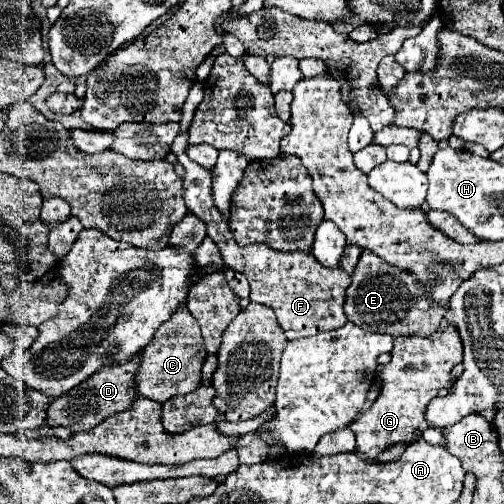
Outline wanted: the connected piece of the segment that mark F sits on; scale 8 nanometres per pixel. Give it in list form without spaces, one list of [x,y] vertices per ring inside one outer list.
[[[187,131],[179,133],[171,145],[173,155],[177,155],[179,163],[187,171],[183,179],[185,205],[193,215],[197,215],[207,225],[207,235],[219,245],[221,257],[227,263],[227,267],[247,277],[251,285],[251,301],[263,303],[275,311],[277,321],[281,329],[285,331],[287,339],[311,337],[321,331],[333,331],[333,329],[343,327],[347,323],[347,317],[343,313],[343,303],[345,303],[345,291],[351,283],[351,275],[343,271],[341,267],[335,267],[335,269],[323,267],[311,253],[301,253],[301,251],[283,253],[283,251],[271,249],[265,243],[239,247],[233,239],[233,233],[227,227],[227,221],[223,219],[221,211],[213,203],[209,171],[193,163],[185,153],[187,139],[189,139]]]

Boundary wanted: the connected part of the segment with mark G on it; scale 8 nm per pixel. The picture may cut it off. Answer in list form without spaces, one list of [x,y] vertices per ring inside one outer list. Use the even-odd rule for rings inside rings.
[[[447,325],[437,339],[397,337],[391,351],[391,361],[377,369],[383,387],[369,411],[361,413],[351,427],[357,435],[357,449],[375,459],[391,443],[413,443],[421,437],[419,423],[425,419],[427,405],[437,397],[439,389],[453,383],[451,369],[463,361],[463,345],[457,329]]]

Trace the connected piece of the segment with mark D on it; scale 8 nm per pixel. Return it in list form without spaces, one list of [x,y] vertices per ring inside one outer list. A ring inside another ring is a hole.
[[[135,355],[123,365],[107,365],[95,371],[87,381],[73,387],[69,393],[55,397],[47,409],[47,427],[69,427],[71,431],[89,431],[103,423],[107,417],[131,409],[133,401],[139,397],[135,389],[135,373],[141,365],[141,357]]]

